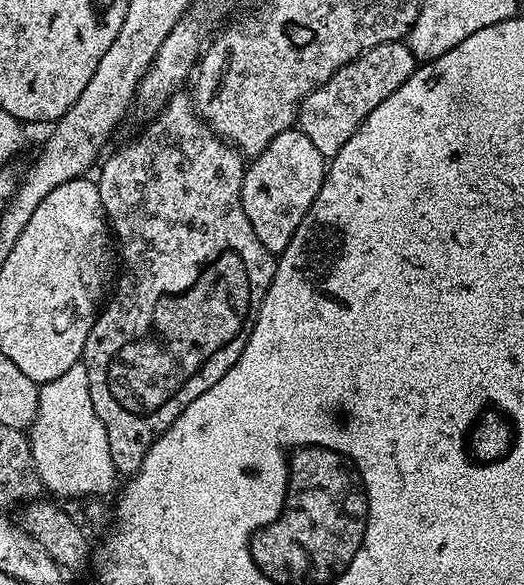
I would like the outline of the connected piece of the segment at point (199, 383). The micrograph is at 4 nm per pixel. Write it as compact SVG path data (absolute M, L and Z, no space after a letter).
M189 94L171 95L162 110L151 119L154 120L131 143L124 144L119 151L112 152L110 156L107 154L101 160L102 172L96 175L100 201L104 205L107 220L112 224L112 231L120 248L120 274L117 276L116 286L108 302L99 310L98 318L94 320L80 360L86 366L88 373L88 389L92 393L92 405L96 409L96 417L100 417L108 433L108 453L112 453L112 465L115 472L122 477L135 475L150 446L172 426L176 417L180 417L180 413L184 413L184 409L188 409L188 405L196 401L200 393L208 393L208 389L212 389L212 385L216 385L216 381L220 381L220 377L224 377L224 373L228 373L228 369L236 365L252 333L260 305L272 285L276 266L275 256L268 249L264 249L264 245L260 245L260 237L256 237L256 229L252 229L252 221L248 221L248 213L244 213L242 152L236 147L231 147L200 118L198 110L194 108L194 100Z

